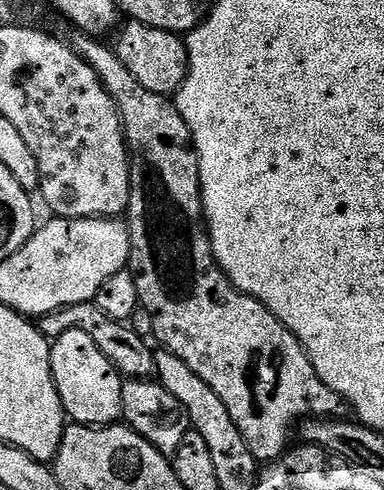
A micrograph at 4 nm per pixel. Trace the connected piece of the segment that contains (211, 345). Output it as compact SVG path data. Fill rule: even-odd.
M76 33L73 36L73 39L70 40L72 50L87 61L90 69L94 69L94 73L98 73L102 85L110 93L112 100L116 102L116 108L120 114L120 124L124 127L124 141L128 145L130 177L132 178L130 201L128 202L128 210L126 212L128 231L132 235L130 270L134 281L138 285L140 306L145 312L148 310L152 314L152 331L156 334L157 341L162 343L160 345L162 345L163 350L169 351L178 357L179 360L184 361L222 399L223 404L226 405L227 412L234 419L234 425L238 425L238 433L242 433L242 437L248 442L248 448L254 458L264 465L275 463L277 459L281 458L289 450L288 438L291 437L292 426L296 422L299 424L301 421L307 421L313 417L335 416L337 414L335 411L342 407L342 400L324 384L322 377L318 377L318 373L314 373L314 365L310 365L308 355L302 349L300 342L294 337L294 333L290 333L290 329L286 329L286 325L282 325L282 321L278 321L278 317L274 313L270 313L266 309L266 305L262 305L254 297L242 294L228 280L226 273L218 265L218 261L212 252L212 242L208 236L208 224L204 222L204 202L202 201L202 185L200 184L200 158L196 152L196 147L192 144L190 129L186 125L186 121L182 121L180 111L176 108L175 102L167 95L150 93L150 89L142 89L142 85L138 85L138 81L134 81L134 75L126 69L126 65L122 65L122 61L116 56L115 50L109 44L108 47L104 44L107 42L83 33Z

